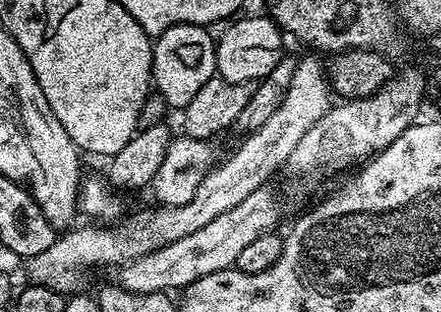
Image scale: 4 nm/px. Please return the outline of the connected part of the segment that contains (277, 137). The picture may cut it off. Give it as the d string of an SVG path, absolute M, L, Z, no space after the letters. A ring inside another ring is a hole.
M308 52L304 59L301 57L297 61L294 77L290 79L290 88L286 88L286 97L279 108L266 119L262 128L247 135L243 139L244 143L225 162L217 161L213 165L202 184L198 184L198 192L194 192L193 199L181 206L158 204L154 210L140 210L132 215L129 213L115 224L77 225L61 233L56 242L46 248L46 252L38 252L38 256L23 263L28 273L27 281L33 286L45 286L62 295L71 296L87 287L84 285L88 282L91 270L99 266L119 268L158 248L166 248L166 244L174 244L174 240L182 240L182 236L198 232L217 216L222 216L222 212L238 208L246 196L265 189L272 173L280 165L283 167L290 152L298 148L298 140L302 140L302 136L306 136L306 132L310 132L310 128L314 128L314 124L318 124L318 120L322 120L322 116L333 105L334 94L330 89L325 63L320 63L315 57L319 58L315 53Z

